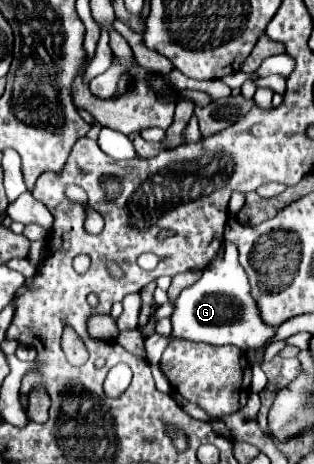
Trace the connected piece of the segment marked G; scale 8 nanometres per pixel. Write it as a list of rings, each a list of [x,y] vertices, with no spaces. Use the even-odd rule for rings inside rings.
[[[225,242],[221,246],[219,256],[203,272],[203,276],[193,286],[185,288],[175,300],[169,300],[167,292],[157,288],[155,290],[155,302],[157,304],[173,304],[173,314],[171,314],[173,332],[171,332],[169,338],[163,338],[159,334],[153,334],[153,336],[145,338],[145,354],[147,354],[147,360],[149,360],[151,366],[155,366],[155,368],[159,366],[161,354],[173,338],[185,338],[185,340],[193,340],[193,342],[207,342],[207,344],[213,344],[213,346],[235,344],[243,352],[255,352],[255,358],[257,358],[251,364],[250,392],[259,394],[265,389],[268,379],[261,369],[261,358],[263,358],[267,342],[275,336],[277,328],[269,326],[261,320],[257,302],[251,296],[251,288],[249,288],[249,280],[245,276],[245,270],[237,262],[237,246],[235,244]]]

